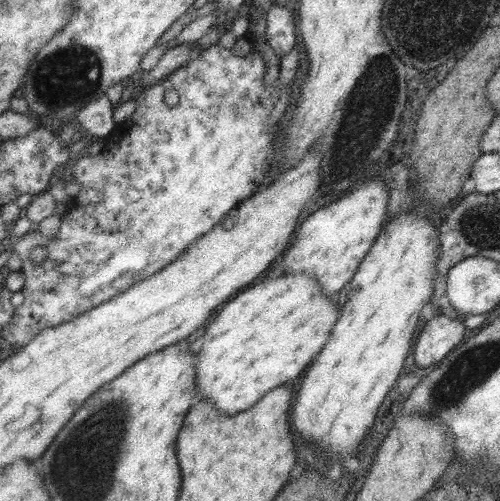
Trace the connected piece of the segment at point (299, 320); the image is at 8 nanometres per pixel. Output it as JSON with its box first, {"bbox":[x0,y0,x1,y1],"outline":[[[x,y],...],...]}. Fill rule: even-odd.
{"bbox":[195,273,339,415],"outline":[[[306,273],[282,274],[235,294],[201,336],[202,346],[195,352],[196,397],[212,401],[222,415],[250,409],[270,389],[290,384],[301,374],[328,341],[339,313],[335,298],[324,299],[318,283]]]}

